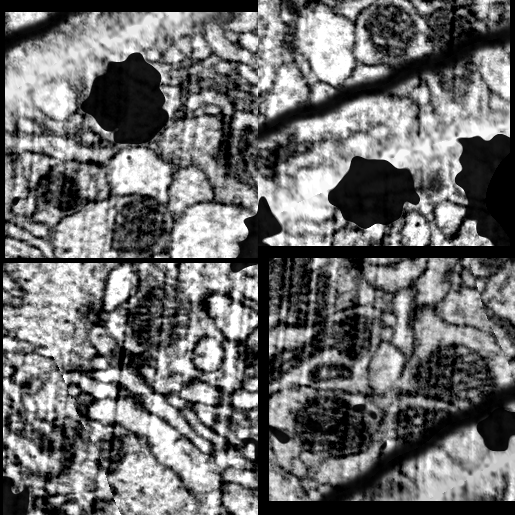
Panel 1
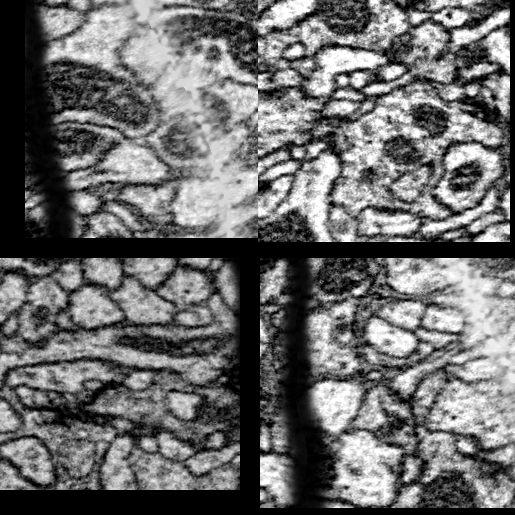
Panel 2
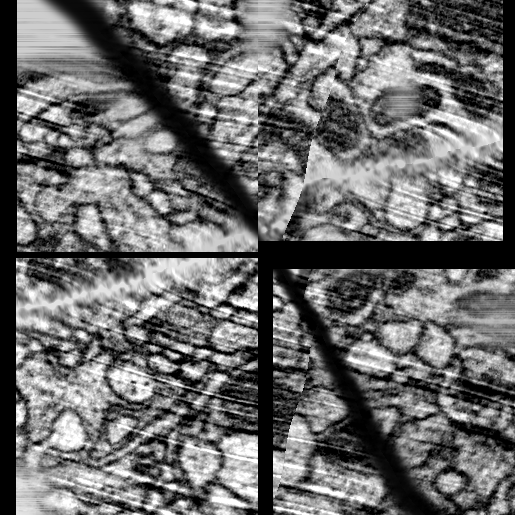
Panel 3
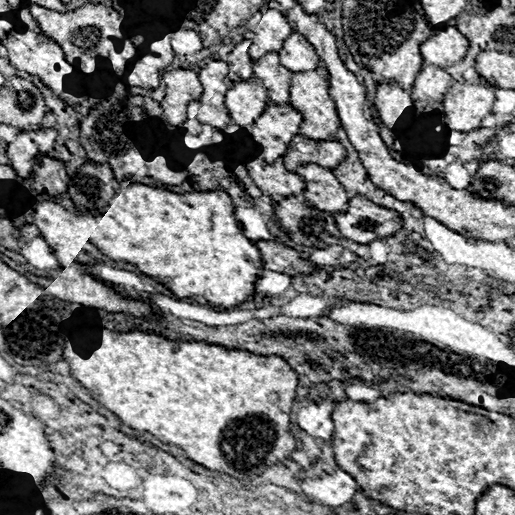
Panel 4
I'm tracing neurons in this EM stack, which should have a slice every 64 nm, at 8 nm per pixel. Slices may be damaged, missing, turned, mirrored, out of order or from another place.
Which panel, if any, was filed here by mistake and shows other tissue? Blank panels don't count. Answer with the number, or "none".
4

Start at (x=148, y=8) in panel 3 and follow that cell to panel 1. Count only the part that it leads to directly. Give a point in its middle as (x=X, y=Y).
(x=325, y=40)

